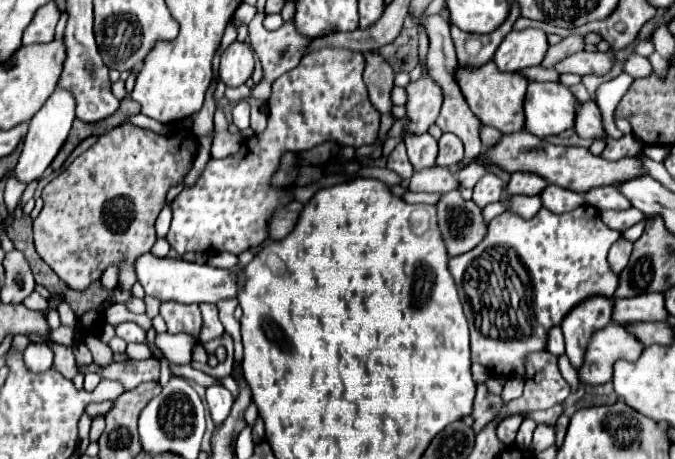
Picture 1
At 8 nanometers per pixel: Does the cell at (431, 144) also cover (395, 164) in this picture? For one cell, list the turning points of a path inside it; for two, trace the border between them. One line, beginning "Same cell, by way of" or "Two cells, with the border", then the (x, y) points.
Two cells, with the border (404, 142), (410, 163), (412, 163), (412, 167), (414, 167), (415, 172)

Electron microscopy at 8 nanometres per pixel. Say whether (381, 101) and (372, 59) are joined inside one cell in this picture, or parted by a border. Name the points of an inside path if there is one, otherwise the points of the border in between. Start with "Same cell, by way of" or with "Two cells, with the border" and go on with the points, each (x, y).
Same cell, by way of (382, 80)

